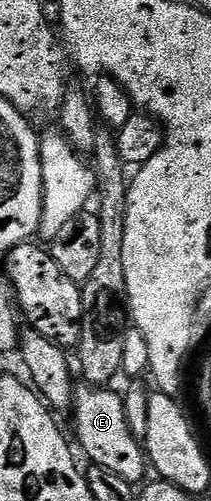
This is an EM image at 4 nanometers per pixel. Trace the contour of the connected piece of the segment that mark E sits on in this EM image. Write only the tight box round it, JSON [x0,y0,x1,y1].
[74,385,150,485]

